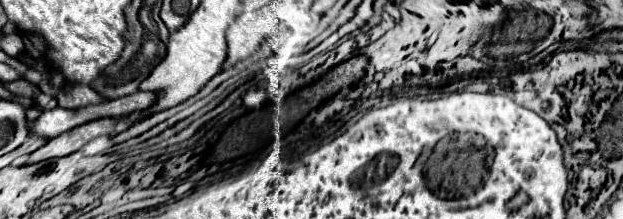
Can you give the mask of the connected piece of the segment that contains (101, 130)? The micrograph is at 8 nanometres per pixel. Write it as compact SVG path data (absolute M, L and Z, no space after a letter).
M104 117L104 119L96 119L96 121L90 121L90 123L78 125L72 131L66 131L66 133L62 133L58 137L50 139L46 145L42 145L38 151L34 151L30 155L30 163L70 155L70 153L82 149L88 141L92 141L92 139L96 139L100 135L110 135L120 121L122 119L118 119L118 117Z

